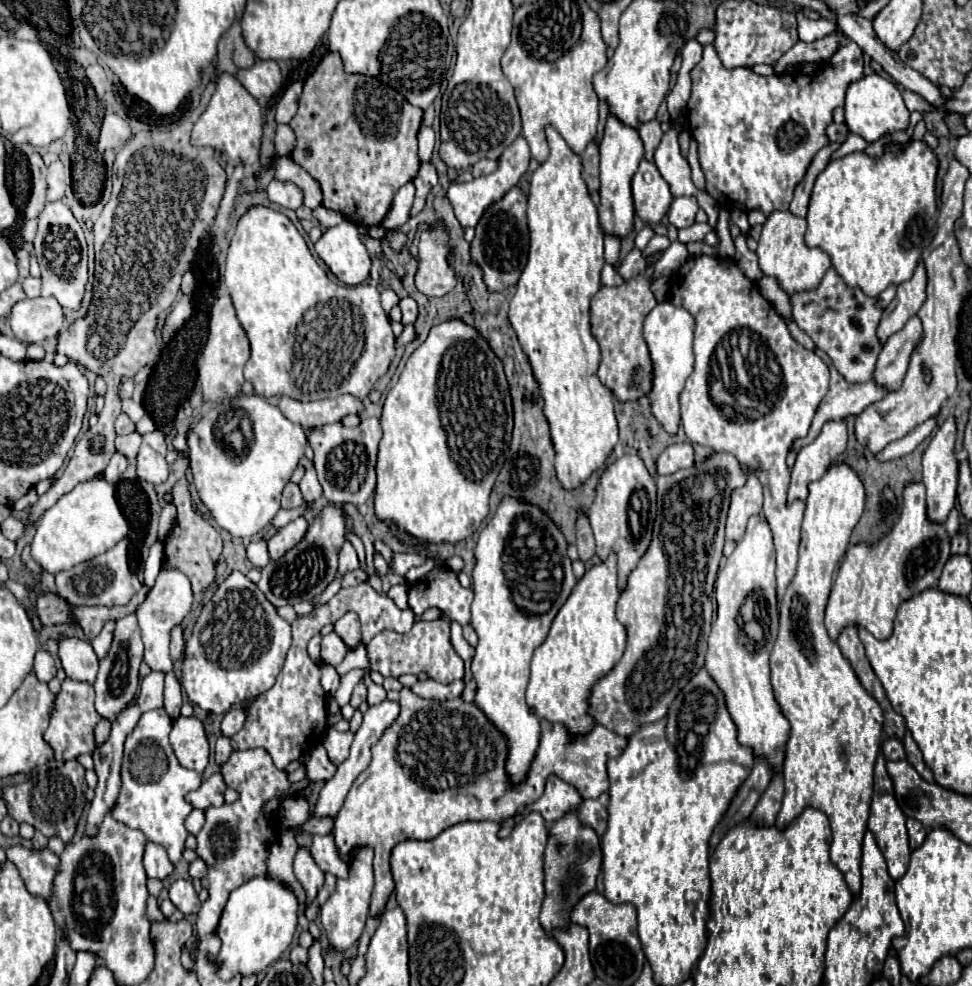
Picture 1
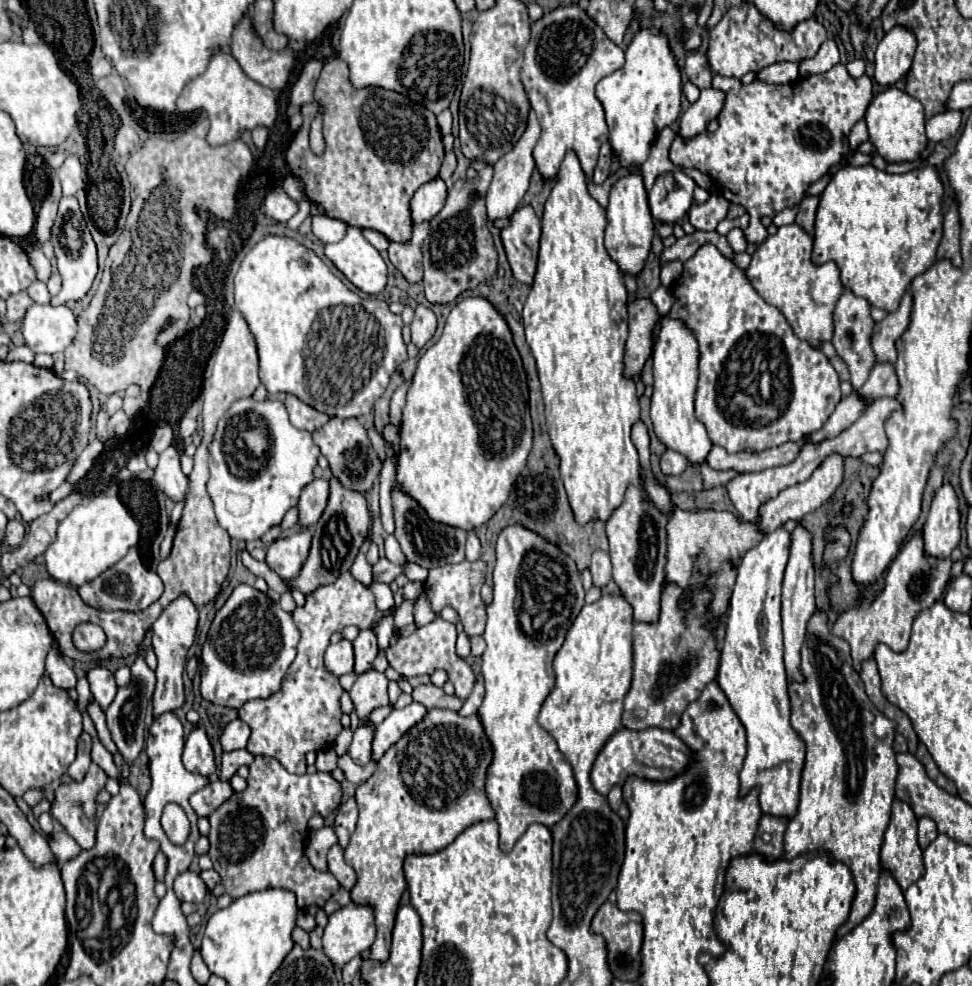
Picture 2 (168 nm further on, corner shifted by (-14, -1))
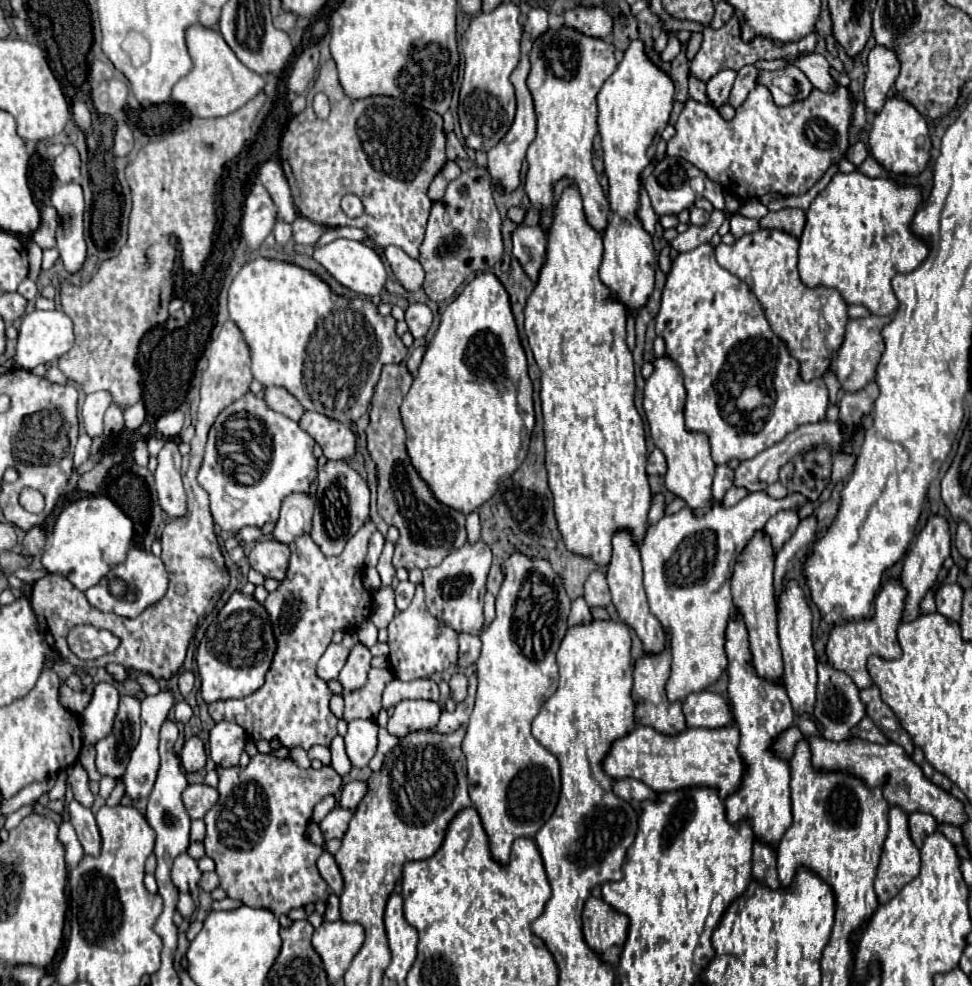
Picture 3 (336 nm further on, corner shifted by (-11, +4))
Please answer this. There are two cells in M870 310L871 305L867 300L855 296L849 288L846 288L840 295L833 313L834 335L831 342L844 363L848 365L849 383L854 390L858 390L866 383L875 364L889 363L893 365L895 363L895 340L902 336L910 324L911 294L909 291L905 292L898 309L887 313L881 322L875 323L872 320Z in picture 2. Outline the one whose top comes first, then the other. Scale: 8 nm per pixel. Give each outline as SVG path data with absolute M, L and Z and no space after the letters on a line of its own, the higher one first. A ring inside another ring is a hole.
M846 288L840 295L833 313L834 335L831 338L831 342L836 352L844 360L844 363L848 365L850 373L849 383L854 390L858 390L866 383L872 368L877 364L870 343L871 333L875 326L870 310L871 305L867 300L855 296L849 288Z
M904 293L898 309L887 316L881 322L876 322L871 333L871 348L875 354L877 363L894 364L896 359L895 340L905 332L910 324L911 294Z

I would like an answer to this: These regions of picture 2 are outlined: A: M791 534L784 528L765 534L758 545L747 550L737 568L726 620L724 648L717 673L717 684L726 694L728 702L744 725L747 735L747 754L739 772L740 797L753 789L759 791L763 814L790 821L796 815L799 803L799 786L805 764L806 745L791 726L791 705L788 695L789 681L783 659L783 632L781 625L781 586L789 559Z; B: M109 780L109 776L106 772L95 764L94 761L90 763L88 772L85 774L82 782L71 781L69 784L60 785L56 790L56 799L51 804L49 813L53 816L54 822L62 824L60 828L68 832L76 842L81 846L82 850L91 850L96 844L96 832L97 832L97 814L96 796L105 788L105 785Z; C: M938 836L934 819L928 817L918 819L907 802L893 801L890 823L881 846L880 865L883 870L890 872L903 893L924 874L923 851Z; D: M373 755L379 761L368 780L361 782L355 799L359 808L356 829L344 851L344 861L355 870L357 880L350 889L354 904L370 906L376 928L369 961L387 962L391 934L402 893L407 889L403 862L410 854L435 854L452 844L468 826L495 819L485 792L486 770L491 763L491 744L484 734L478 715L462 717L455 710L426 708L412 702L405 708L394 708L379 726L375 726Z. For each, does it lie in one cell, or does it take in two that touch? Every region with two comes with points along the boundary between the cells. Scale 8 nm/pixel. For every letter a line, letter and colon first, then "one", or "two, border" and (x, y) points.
A: one
B: one
C: two, border (919, 819), (916, 823), (916, 839), (922, 851)
D: two, border (428, 708), (420, 721), (410, 727), (379, 760)

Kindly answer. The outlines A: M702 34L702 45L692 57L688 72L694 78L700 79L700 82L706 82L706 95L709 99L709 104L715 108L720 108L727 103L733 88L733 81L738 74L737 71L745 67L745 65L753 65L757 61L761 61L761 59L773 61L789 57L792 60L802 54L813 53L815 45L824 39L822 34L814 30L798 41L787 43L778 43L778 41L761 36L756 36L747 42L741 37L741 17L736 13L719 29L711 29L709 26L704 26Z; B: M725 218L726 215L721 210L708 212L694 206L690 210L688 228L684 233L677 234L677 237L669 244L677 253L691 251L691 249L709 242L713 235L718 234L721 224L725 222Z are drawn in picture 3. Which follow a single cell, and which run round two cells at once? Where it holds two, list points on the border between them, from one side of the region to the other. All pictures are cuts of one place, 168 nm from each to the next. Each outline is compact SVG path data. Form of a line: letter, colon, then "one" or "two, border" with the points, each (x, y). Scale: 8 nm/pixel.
A: two, border (736, 71), (732, 68), (722, 68), (705, 81)
B: two, border (710, 212), (708, 219), (702, 224), (690, 224)

